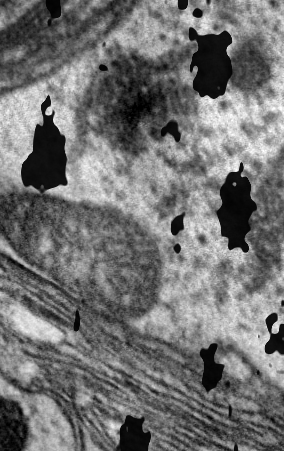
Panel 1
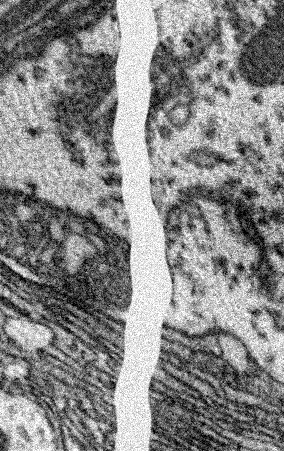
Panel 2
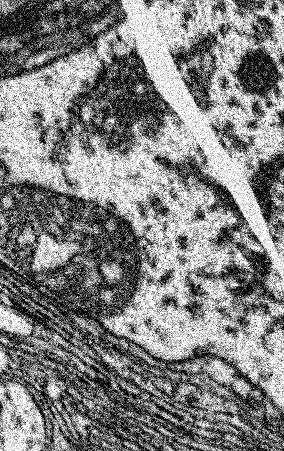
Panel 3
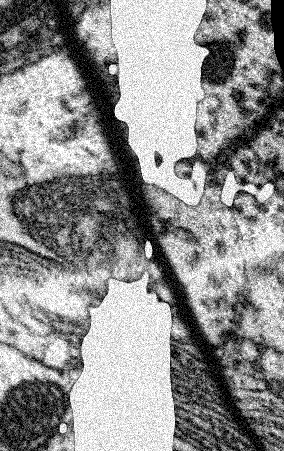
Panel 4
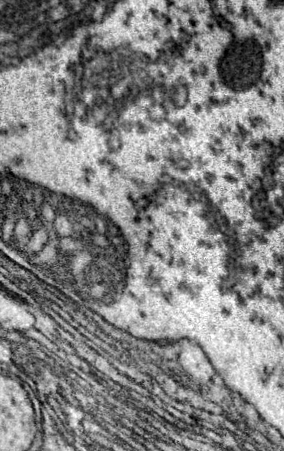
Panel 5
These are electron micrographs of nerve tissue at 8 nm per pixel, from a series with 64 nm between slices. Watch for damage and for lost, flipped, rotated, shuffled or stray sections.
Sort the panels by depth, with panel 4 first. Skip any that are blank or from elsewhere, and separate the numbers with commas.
4, 3, 1, 5, 2

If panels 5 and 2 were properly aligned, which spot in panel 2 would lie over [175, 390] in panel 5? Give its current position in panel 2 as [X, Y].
[227, 391]

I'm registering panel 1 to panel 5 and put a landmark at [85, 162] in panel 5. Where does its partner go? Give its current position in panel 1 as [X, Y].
[102, 173]

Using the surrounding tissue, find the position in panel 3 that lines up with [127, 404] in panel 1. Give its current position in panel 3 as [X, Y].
[96, 400]

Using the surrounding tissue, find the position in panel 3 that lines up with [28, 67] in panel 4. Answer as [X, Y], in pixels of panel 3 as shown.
[23, 76]

